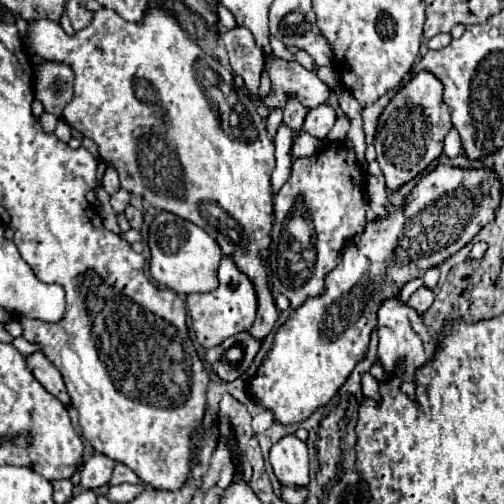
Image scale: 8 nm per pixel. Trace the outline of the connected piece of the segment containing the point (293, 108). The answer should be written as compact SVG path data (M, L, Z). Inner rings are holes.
M286 102L286 110L284 110L284 124L290 128L290 130L300 130L302 124L304 124L304 118L306 118L306 108L300 104L300 102Z

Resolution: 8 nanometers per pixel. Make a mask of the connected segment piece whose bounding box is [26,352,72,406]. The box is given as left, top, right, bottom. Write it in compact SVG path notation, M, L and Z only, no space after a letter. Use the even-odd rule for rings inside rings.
M34 352L26 358L28 362L28 368L32 370L32 374L36 376L36 380L54 396L58 398L64 406L70 406L70 396L66 392L66 386L64 386L64 380L62 380L62 374L58 372L58 368L46 358L46 354L42 352Z

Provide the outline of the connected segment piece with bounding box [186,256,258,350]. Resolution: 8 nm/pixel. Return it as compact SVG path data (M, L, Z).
M222 256L220 286L206 294L188 294L186 306L188 306L188 312L192 318L192 328L196 332L196 340L200 342L200 346L204 346L208 350L208 348L220 346L226 338L230 338L238 332L250 330L250 326L256 320L258 298L256 298L256 290L254 290L250 278L244 272L240 272L238 266L234 264L234 256Z

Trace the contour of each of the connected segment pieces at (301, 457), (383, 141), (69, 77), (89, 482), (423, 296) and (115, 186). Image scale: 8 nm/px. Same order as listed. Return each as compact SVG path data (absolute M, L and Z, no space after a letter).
M288 434L280 438L270 448L270 464L276 478L286 486L306 486L308 484L308 448L306 444Z
M422 70L410 82L402 84L382 110L378 118L374 146L388 188L392 190L400 188L404 182L412 180L434 158L442 154L444 138L452 128L450 108L446 106L442 92L444 92L442 82L432 72Z
M42 62L34 74L34 98L44 104L44 110L62 116L66 104L74 96L74 70L68 64Z
M94 452L84 462L84 468L82 468L82 486L88 488L88 490L106 486L110 476L112 476L112 472L114 472L114 466L116 466L116 462L112 458Z
M422 286L422 288L418 288L418 290L410 296L408 306L410 306L412 310L416 310L416 312L422 316L422 314L432 306L432 302L434 302L432 290L428 290L426 286Z
M106 164L107 169L103 176L102 185L105 191L112 195L120 189L120 181L116 169L111 164Z

